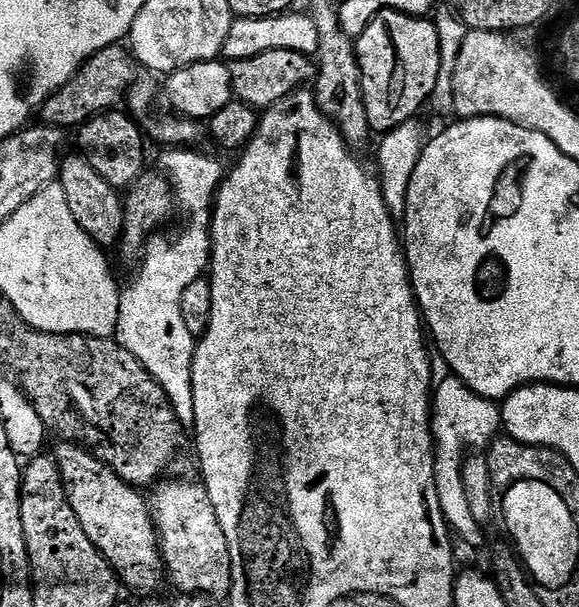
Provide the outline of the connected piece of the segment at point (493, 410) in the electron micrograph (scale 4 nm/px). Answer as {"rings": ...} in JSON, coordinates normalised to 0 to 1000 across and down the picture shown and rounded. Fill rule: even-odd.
{"rings":[[[772,618],[751,638],[744,667],[744,705],[750,722],[750,773],[753,774],[755,814],[762,837],[779,875],[800,893],[829,903],[836,896],[836,876],[831,858],[815,850],[805,807],[798,799],[798,771],[810,745],[841,740],[865,713],[870,697],[865,667],[858,661],[839,657],[822,649],[791,619]]]}

